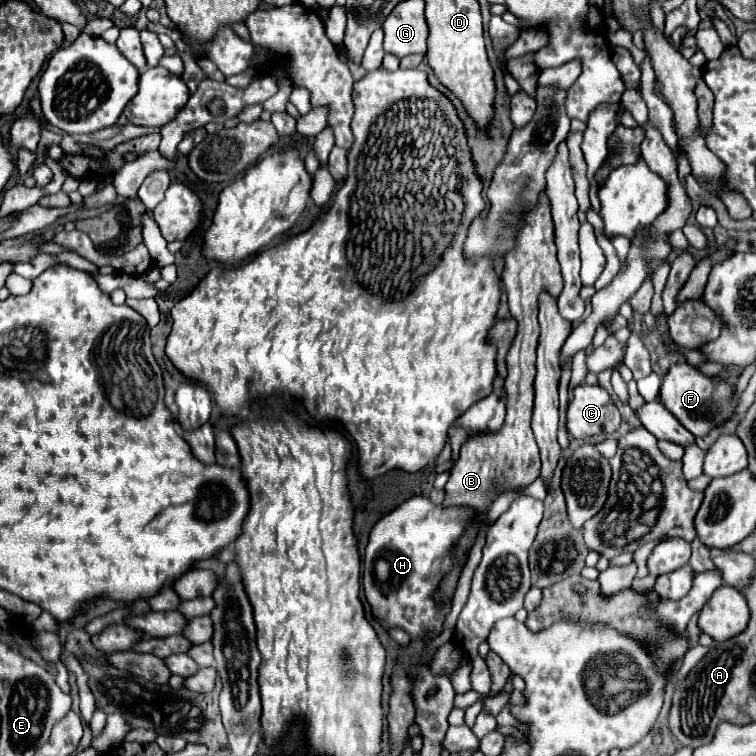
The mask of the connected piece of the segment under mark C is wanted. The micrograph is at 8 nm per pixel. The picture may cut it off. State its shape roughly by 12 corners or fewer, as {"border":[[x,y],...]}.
{"border":[[575,388],[573,438],[615,432],[621,414],[605,388]]}

